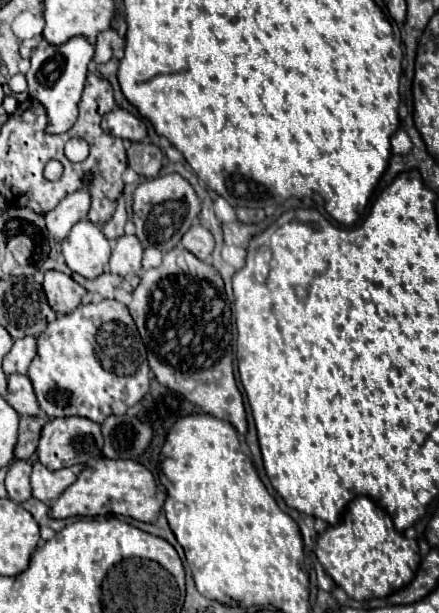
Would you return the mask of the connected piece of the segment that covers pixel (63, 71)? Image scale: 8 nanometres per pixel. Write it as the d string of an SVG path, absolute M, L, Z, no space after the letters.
M74 36L68 42L54 46L46 40L40 42L40 46L32 54L32 66L26 74L30 96L40 100L50 116L50 128L48 132L62 134L72 128L76 116L78 116L78 102L82 96L82 88L88 74L88 64L94 56L94 46L84 36Z

